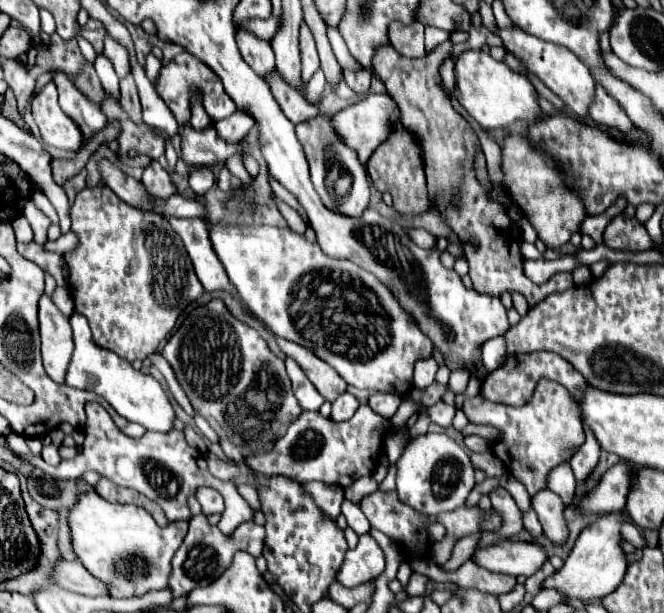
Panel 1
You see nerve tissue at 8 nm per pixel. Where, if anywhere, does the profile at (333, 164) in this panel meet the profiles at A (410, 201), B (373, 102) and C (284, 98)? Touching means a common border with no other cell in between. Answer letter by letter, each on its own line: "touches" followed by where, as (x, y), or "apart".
A: touches (367, 173)
B: touches (347, 142)
C: touches (308, 118)

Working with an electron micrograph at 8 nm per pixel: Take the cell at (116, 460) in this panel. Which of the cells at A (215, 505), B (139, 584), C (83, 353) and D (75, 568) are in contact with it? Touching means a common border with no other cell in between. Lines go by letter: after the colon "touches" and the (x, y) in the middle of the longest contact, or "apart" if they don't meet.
A: touches (218, 490)
B: touches (178, 520)
C: touches (159, 431)
D: apart

